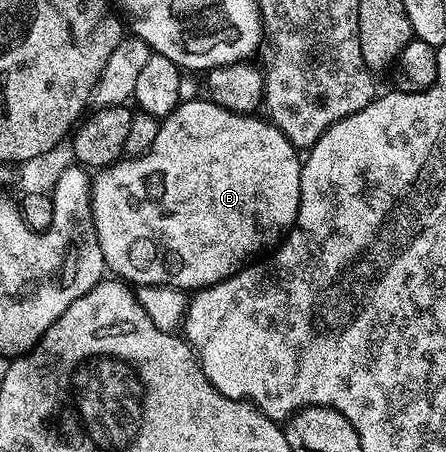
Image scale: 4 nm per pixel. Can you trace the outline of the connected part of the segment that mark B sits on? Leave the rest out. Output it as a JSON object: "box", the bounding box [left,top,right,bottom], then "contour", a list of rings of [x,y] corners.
{"box":[91,99,301,291],"contour":[[[210,99],[204,101],[184,100],[168,117],[159,122],[157,139],[153,139],[153,147],[148,153],[139,157],[120,159],[106,169],[94,174],[91,182],[92,215],[96,223],[97,239],[100,240],[101,253],[108,270],[111,269],[116,278],[126,281],[135,287],[144,285],[168,285],[184,291],[207,289],[210,285],[221,283],[233,274],[252,264],[260,255],[274,250],[287,235],[287,230],[295,224],[299,200],[301,199],[301,164],[300,150],[295,149],[285,139],[285,135],[270,120],[259,115],[234,113],[225,107],[216,105]]]}

